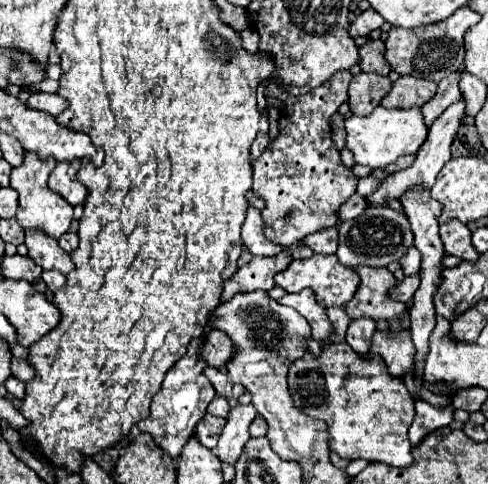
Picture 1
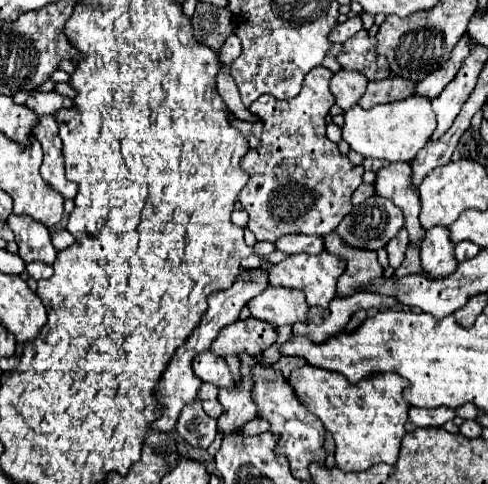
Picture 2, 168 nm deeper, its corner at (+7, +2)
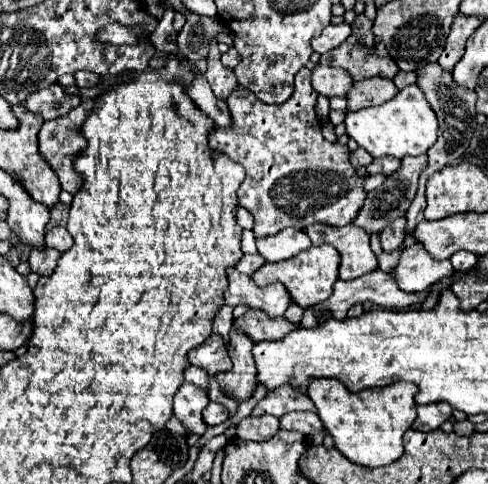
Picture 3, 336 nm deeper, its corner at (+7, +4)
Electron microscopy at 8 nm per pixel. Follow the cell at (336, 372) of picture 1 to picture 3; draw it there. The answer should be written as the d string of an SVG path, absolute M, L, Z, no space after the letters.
M313 379L309 385L309 399L315 403L319 417L335 441L335 447L353 463L365 467L383 467L403 455L403 433L417 417L417 385L393 383L383 389L363 389L349 393L337 379Z

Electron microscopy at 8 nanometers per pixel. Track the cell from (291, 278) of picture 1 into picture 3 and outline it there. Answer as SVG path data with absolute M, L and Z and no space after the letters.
M311 245L309 251L301 251L299 255L281 261L281 263L265 263L263 267L259 267L251 279L261 287L267 283L283 283L285 289L289 291L289 297L293 299L293 303L301 305L303 309L315 303L325 301L331 293L333 293L333 283L339 279L339 255L337 249L333 249L331 245Z

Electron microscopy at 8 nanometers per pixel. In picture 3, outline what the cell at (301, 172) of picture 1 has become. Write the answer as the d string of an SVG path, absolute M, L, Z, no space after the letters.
M301 69L293 81L293 95L289 101L281 105L269 105L261 99L253 97L253 93L241 93L237 87L227 99L227 107L231 113L229 127L215 127L209 135L209 147L219 151L233 161L245 167L245 181L239 187L239 207L245 207L255 217L253 233L255 237L275 235L285 227L305 229L313 223L325 225L349 225L353 217L357 217L357 209L361 209L361 201L365 201L367 191L363 189L363 177L357 175L355 167L349 163L347 147L339 143L329 143L321 135L321 123L315 115L317 91L311 87L311 71Z

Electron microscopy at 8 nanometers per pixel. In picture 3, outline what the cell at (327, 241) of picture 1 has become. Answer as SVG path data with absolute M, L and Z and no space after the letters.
M287 227L277 235L257 237L257 251L267 263L279 263L279 261L291 259L293 255L309 247L311 247L311 239L307 237L307 233L297 231L293 227Z

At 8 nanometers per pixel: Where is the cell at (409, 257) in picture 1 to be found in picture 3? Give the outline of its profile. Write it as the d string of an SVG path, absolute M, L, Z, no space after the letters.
M397 217L397 221L393 221L393 225L387 225L381 231L381 247L383 251L395 251L403 245L405 239L405 217Z

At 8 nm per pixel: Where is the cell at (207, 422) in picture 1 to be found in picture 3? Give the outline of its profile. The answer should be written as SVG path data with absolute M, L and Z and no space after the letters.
M183 383L175 393L175 417L183 423L183 427L189 433L203 435L207 431L207 425L201 417L201 411L207 405L209 405L207 391L193 383Z

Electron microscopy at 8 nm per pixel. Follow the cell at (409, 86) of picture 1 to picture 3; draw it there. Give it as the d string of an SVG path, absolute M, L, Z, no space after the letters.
M371 77L359 83L353 83L353 87L347 93L347 111L359 111L363 107L373 107L389 101L393 95L397 95L397 87L391 79L385 77Z

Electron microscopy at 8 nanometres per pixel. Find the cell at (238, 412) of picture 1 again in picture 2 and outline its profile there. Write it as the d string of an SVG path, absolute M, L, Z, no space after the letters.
M241 355L239 359L241 359L241 375L243 375L241 387L219 389L219 403L223 405L223 413L217 419L217 429L221 431L221 435L235 435L247 421L257 417L257 407L251 401L251 389L249 389L253 385L249 369L253 367L255 357Z

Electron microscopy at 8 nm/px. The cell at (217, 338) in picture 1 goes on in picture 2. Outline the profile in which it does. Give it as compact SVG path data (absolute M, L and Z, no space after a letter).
M249 317L245 321L239 319L223 327L217 339L211 343L211 351L223 359L229 355L239 357L243 353L259 357L275 339L277 339L277 333L271 323Z

